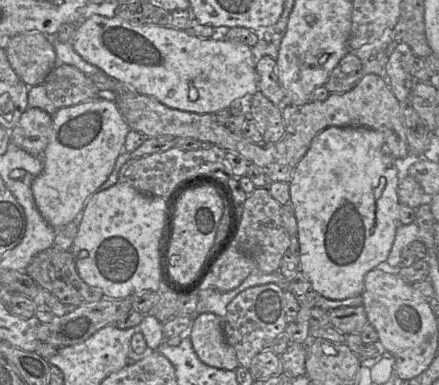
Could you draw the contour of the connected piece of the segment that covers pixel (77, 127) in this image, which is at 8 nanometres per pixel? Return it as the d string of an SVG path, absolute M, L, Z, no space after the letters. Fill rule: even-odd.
M97 98L58 108L52 135L43 152L43 170L31 184L35 204L54 229L74 221L87 199L108 179L119 154L125 150L129 125L110 98Z

